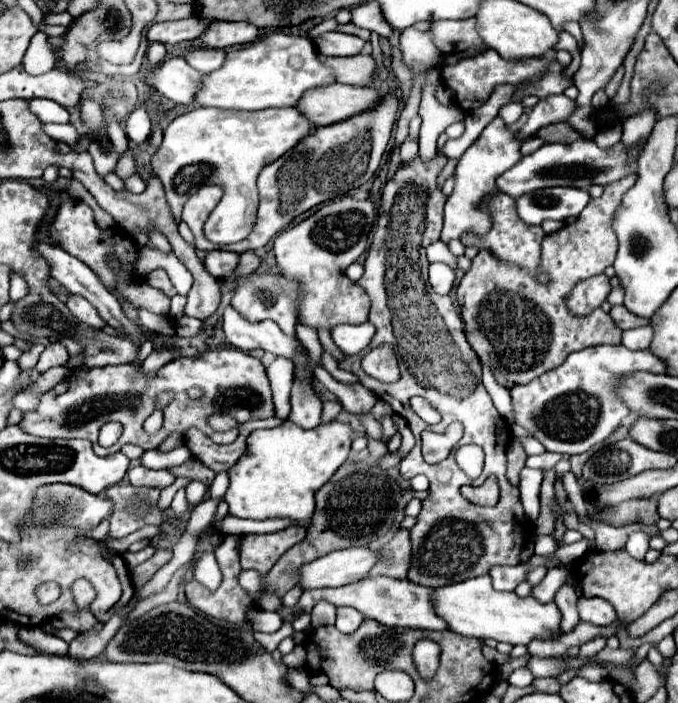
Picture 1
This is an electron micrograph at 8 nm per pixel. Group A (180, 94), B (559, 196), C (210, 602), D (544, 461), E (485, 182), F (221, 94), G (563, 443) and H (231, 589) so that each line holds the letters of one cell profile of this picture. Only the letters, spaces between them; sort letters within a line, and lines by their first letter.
A
B
C H
D
E
F
G

